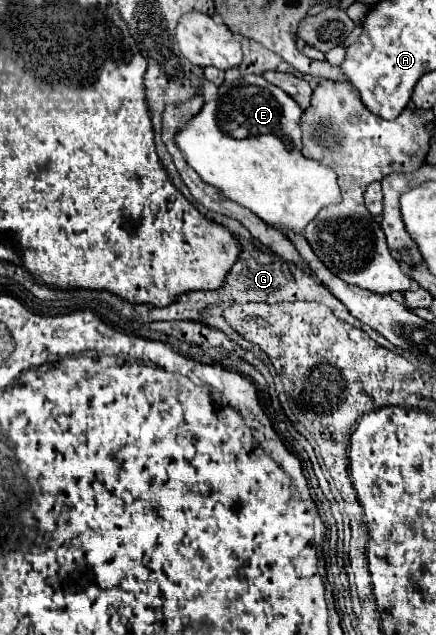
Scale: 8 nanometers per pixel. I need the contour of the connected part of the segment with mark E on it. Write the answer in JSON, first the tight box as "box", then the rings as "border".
{"box":[176,74,340,234],"border":[[[246,74],[232,82],[224,82],[218,96],[202,106],[198,114],[184,122],[176,132],[176,144],[188,158],[188,164],[204,178],[204,182],[216,186],[226,198],[252,210],[266,224],[278,230],[296,230],[304,234],[304,226],[328,204],[340,202],[340,188],[336,174],[318,162],[302,156],[300,140],[300,116],[302,108],[280,88],[264,82],[258,74]]]}

